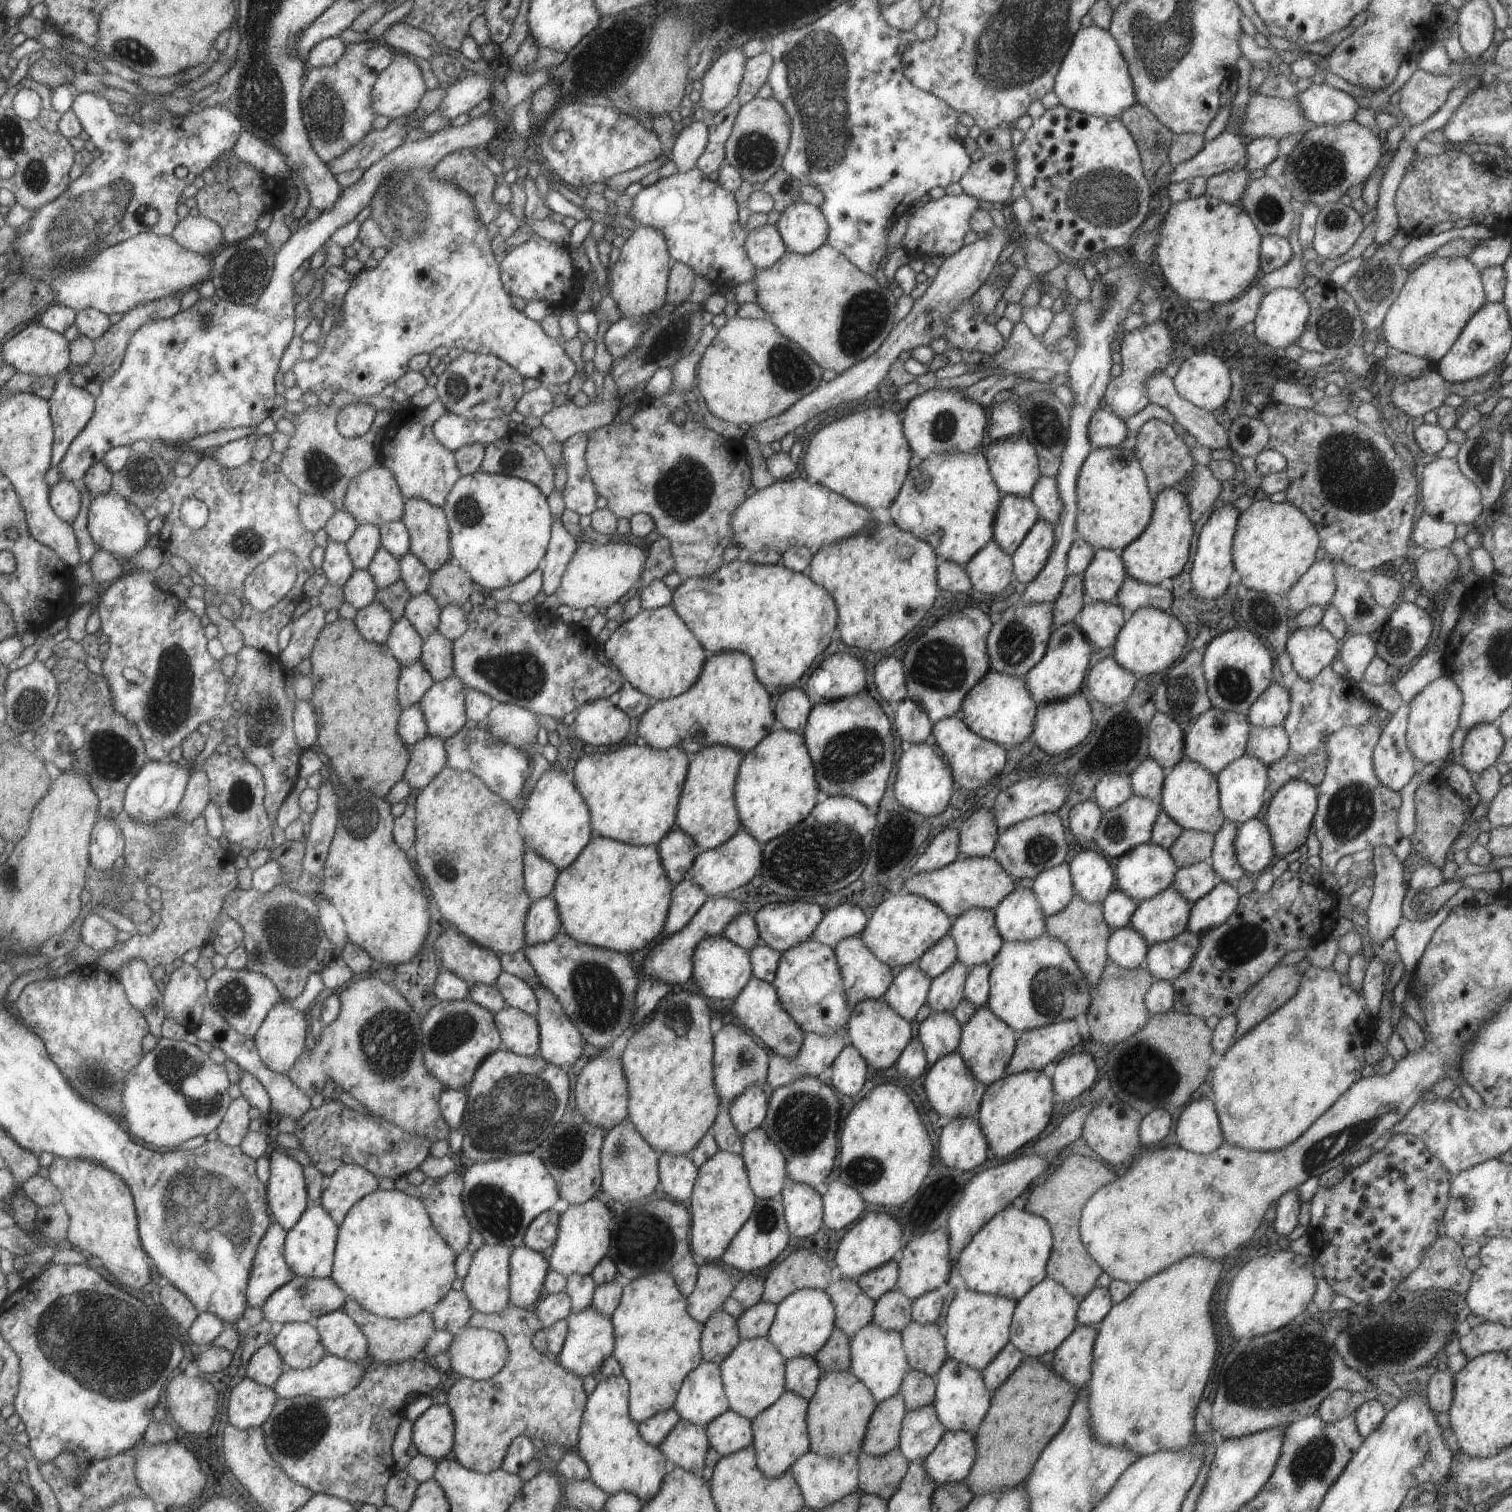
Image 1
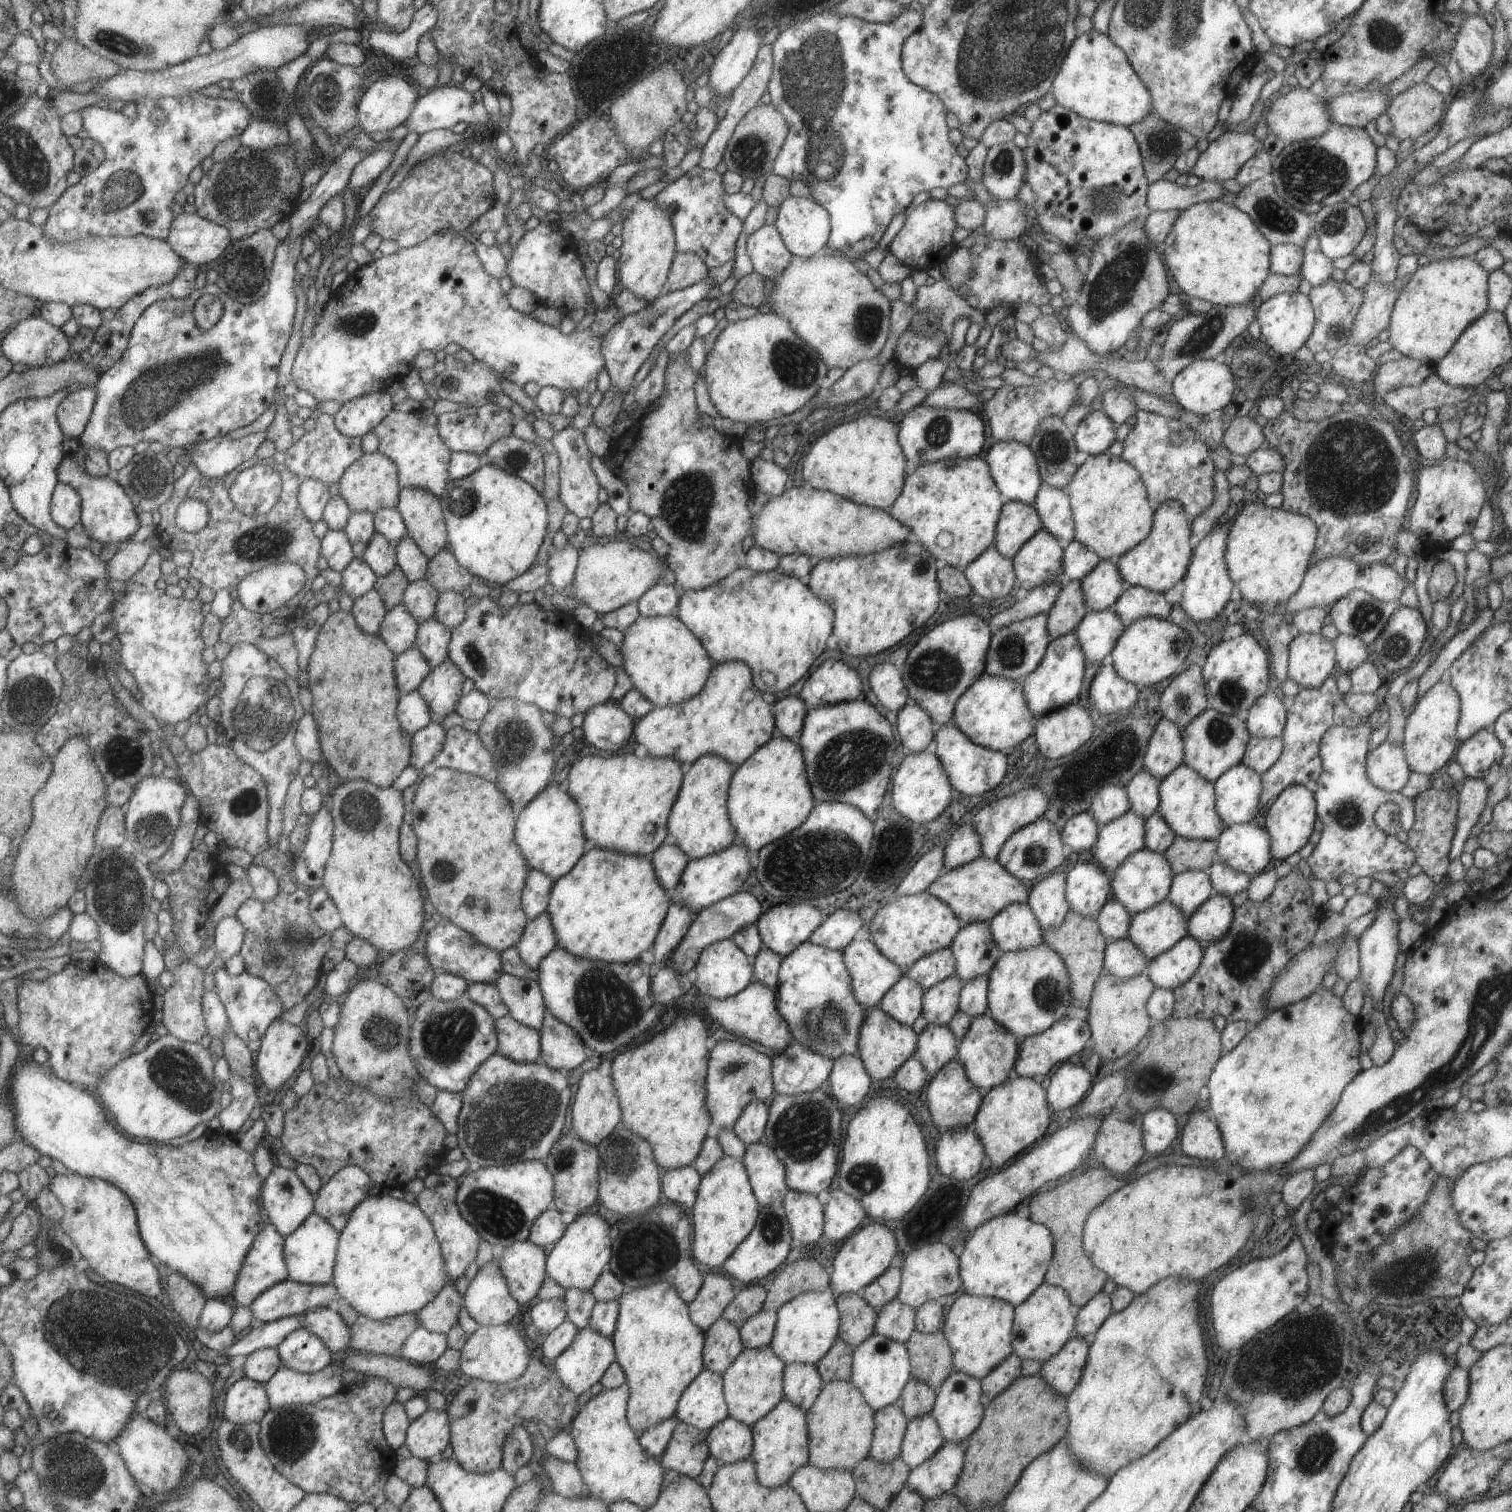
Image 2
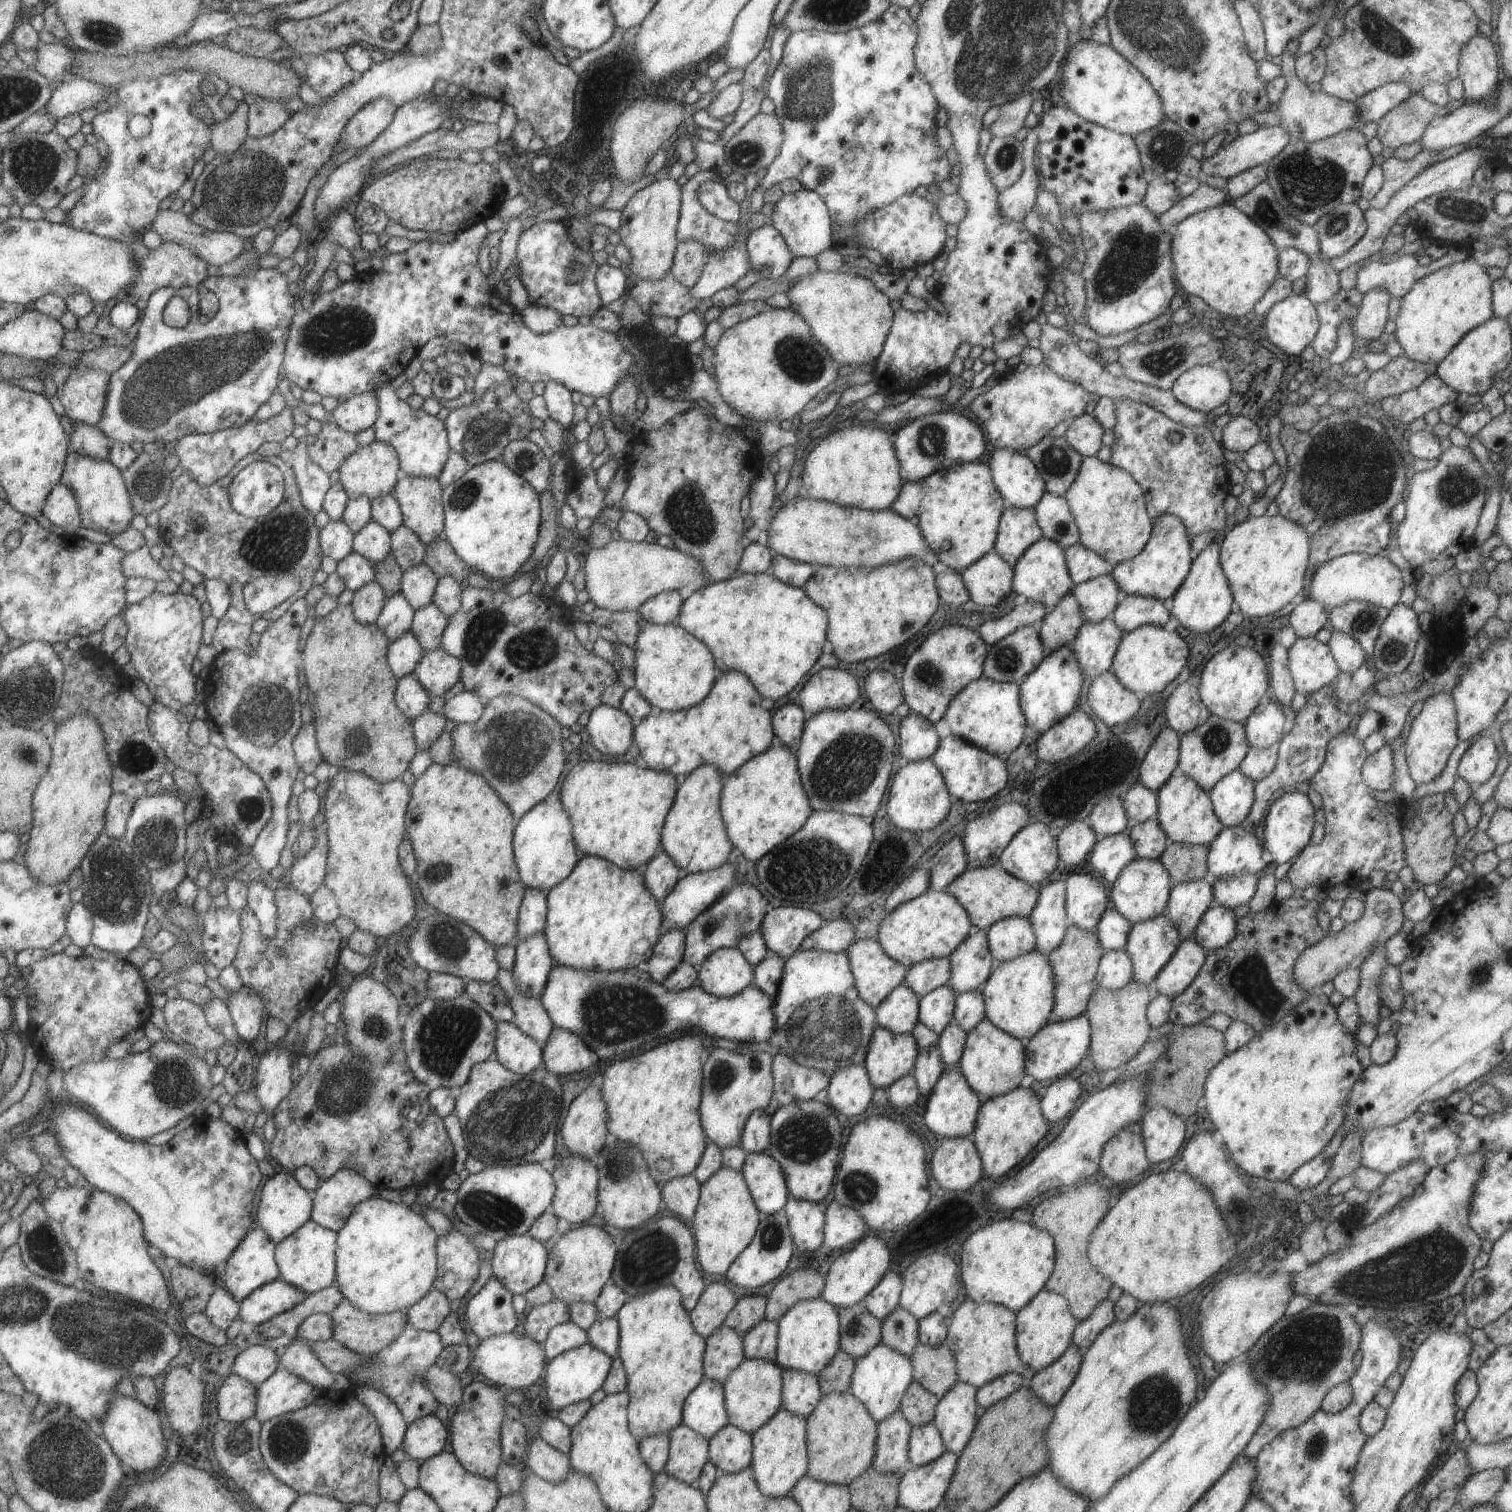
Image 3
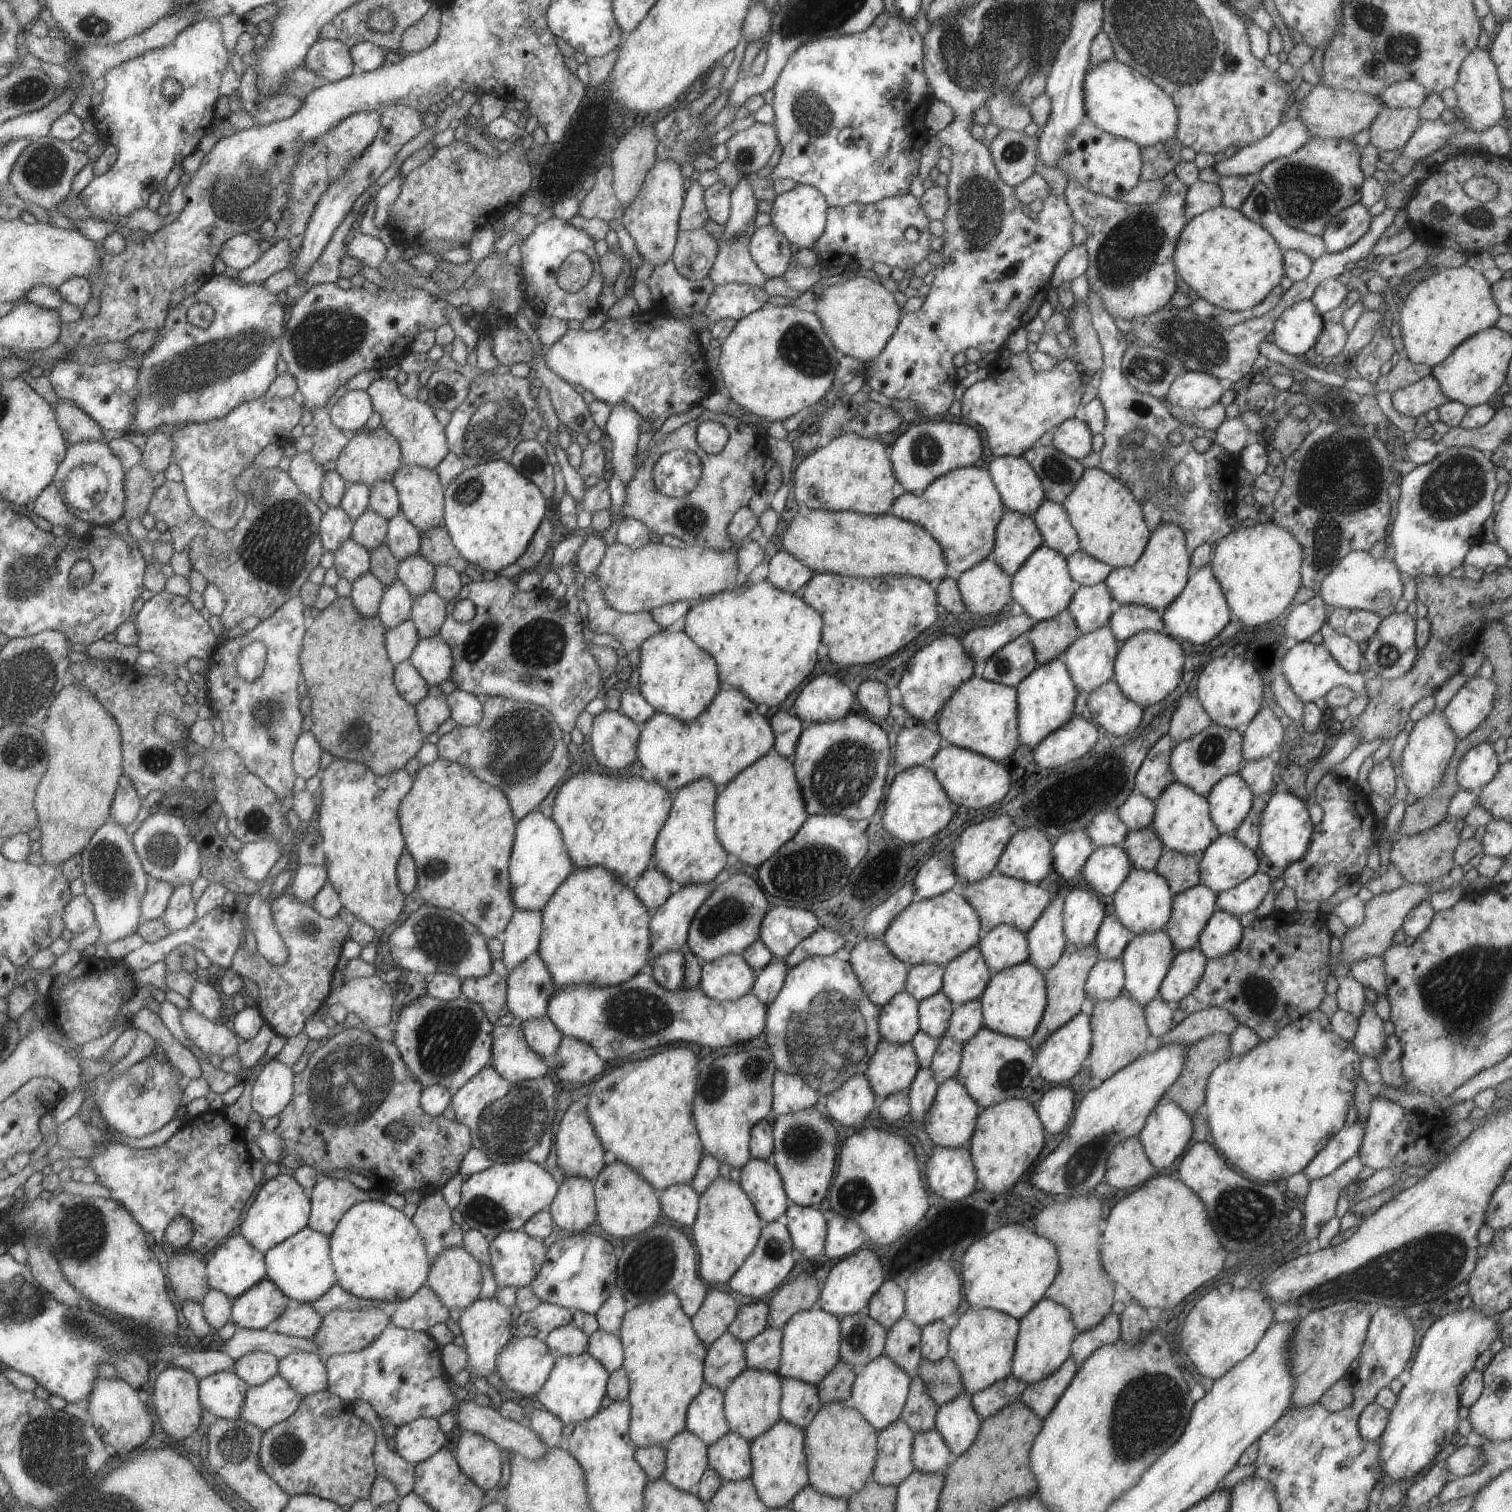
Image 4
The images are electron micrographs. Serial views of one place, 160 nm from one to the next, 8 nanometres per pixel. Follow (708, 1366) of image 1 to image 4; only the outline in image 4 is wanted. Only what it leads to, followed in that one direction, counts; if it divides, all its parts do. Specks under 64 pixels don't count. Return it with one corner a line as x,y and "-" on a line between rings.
704,1385
686,1408
686,1429
706,1446
729,1431
724,1417
722,1393
718,1388

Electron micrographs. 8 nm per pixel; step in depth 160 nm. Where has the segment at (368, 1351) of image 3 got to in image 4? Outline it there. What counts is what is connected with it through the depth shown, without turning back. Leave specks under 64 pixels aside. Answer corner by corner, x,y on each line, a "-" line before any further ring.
365,1307
355,1310
332,1310
322,1316
322,1321
312,1341
317,1343
317,1348
322,1356
342,1355
364,1349
377,1338
381,1331
389,1324
390,1316
377,1307

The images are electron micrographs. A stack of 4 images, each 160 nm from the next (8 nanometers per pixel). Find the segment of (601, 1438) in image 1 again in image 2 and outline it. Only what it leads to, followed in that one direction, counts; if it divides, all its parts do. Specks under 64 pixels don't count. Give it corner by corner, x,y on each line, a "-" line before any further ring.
626,1383
614,1389
601,1389
576,1414
569,1426
584,1486
592,1497
607,1502
627,1501
644,1511
656,1500
664,1469
660,1459
649,1456
638,1443
638,1434
627,1422
626,1404
630,1390

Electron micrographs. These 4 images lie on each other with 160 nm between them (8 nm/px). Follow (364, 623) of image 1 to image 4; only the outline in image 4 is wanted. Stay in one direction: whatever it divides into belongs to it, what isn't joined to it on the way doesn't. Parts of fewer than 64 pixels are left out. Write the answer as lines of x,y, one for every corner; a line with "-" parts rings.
367,571
352,582
350,599
355,610
364,617
374,617
378,614
378,606
385,587

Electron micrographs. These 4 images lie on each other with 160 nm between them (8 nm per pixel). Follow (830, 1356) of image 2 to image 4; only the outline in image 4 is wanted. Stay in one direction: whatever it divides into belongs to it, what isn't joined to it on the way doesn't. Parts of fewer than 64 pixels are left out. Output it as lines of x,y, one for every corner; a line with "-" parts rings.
839,1359
816,1384
816,1391
822,1404
833,1401
848,1403
855,1375
852,1366

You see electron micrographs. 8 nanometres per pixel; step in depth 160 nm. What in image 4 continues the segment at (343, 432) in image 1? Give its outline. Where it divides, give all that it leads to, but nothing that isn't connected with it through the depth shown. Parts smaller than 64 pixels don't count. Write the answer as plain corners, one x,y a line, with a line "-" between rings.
358,389
344,392
328,413
339,430
350,432
361,428
373,411
367,391

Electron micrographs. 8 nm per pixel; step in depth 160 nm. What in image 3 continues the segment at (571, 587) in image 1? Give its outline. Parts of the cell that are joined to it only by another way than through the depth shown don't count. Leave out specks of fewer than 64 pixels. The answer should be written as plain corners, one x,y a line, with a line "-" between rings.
620,538
596,549
584,548
579,553
584,572
584,590
588,594
588,600
600,609
630,611
660,592
679,591
685,585
693,585
695,589
707,585
697,559
657,543

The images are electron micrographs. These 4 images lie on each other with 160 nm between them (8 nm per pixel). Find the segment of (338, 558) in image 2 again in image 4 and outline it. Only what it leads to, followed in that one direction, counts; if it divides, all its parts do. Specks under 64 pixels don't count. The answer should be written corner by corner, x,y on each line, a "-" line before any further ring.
329,507
320,520
318,533
325,551
334,553
351,536
353,521
341,507

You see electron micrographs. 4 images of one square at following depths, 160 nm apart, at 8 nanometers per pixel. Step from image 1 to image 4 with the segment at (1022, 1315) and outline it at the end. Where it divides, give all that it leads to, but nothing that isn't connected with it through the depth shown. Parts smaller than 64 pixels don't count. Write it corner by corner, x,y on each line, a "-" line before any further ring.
1043,1297
1018,1320
1018,1333
1012,1356
1012,1372
1025,1384
1048,1377
1070,1355
1070,1344
1078,1330
1070,1312
1058,1302

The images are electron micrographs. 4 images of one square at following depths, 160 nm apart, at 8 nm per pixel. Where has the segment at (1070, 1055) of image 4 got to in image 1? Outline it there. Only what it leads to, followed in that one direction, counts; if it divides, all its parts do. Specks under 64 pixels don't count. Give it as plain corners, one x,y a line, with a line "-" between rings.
1073,1019
1018,1034
1015,1046
1005,1065
1006,1074
1038,1071
1053,1061
1055,1056
1069,1052
1079,1042

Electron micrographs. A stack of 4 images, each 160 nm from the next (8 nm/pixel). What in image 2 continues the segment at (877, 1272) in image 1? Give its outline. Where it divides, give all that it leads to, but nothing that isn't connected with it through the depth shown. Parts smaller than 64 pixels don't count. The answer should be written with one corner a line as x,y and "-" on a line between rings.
886,1268
877,1278
869,1281
861,1289
861,1295
877,1311
883,1304
896,1298
900,1280
900,1268

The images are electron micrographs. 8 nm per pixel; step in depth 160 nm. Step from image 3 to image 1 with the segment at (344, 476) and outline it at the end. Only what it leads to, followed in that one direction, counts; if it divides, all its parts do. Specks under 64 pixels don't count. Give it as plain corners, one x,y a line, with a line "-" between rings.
381,464
370,466
360,472
350,483
345,491
344,510
347,511
358,524
380,527
388,522
398,521
403,516
404,496
397,486
395,477

